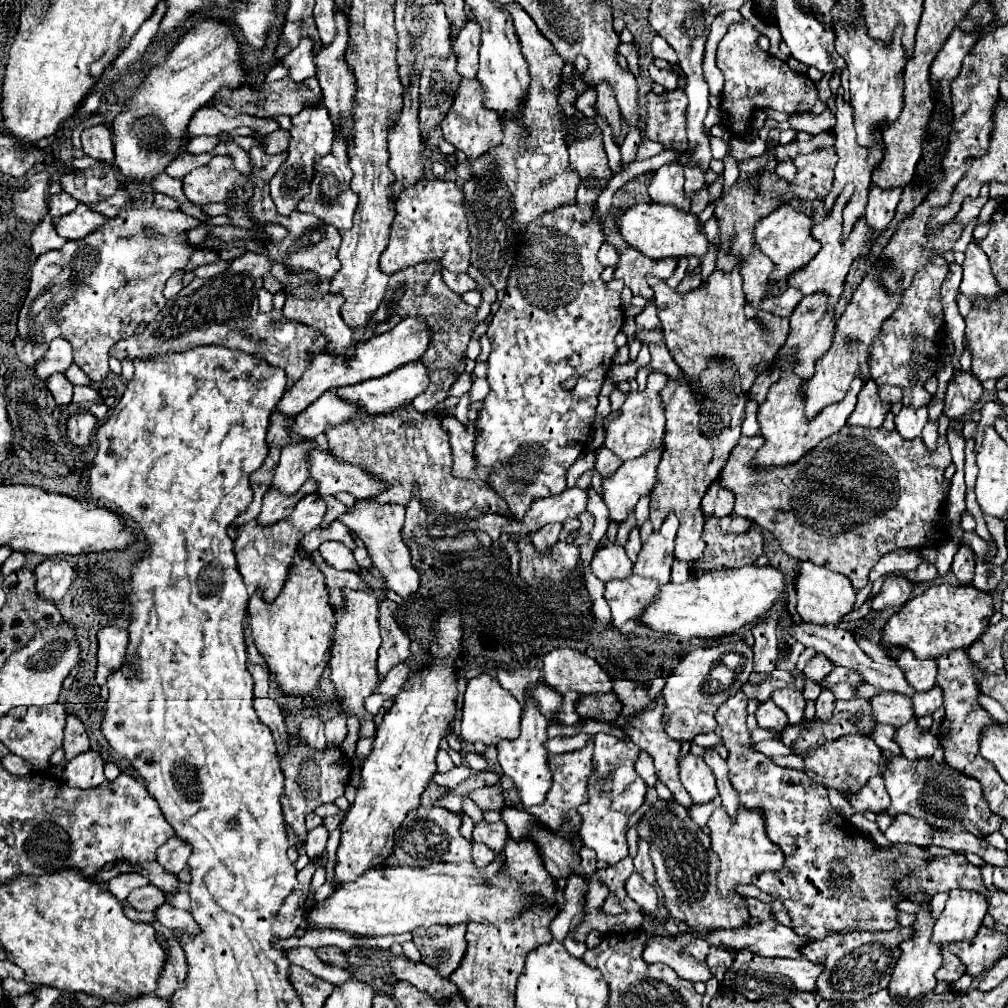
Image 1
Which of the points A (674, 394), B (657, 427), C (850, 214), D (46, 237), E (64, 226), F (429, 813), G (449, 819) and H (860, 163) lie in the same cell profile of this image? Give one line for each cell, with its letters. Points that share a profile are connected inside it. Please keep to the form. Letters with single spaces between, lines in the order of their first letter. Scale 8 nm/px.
A
B
C H
D
E
F G

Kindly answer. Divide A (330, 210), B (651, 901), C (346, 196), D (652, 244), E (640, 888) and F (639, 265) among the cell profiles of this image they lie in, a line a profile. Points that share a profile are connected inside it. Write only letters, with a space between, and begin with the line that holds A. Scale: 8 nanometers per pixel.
A C
B E
D
F

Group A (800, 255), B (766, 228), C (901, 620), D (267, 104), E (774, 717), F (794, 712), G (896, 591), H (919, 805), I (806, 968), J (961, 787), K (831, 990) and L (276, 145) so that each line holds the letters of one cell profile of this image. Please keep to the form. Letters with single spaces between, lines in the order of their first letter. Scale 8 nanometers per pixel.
A B
C
D
E
F
G
H J
I
K
L

